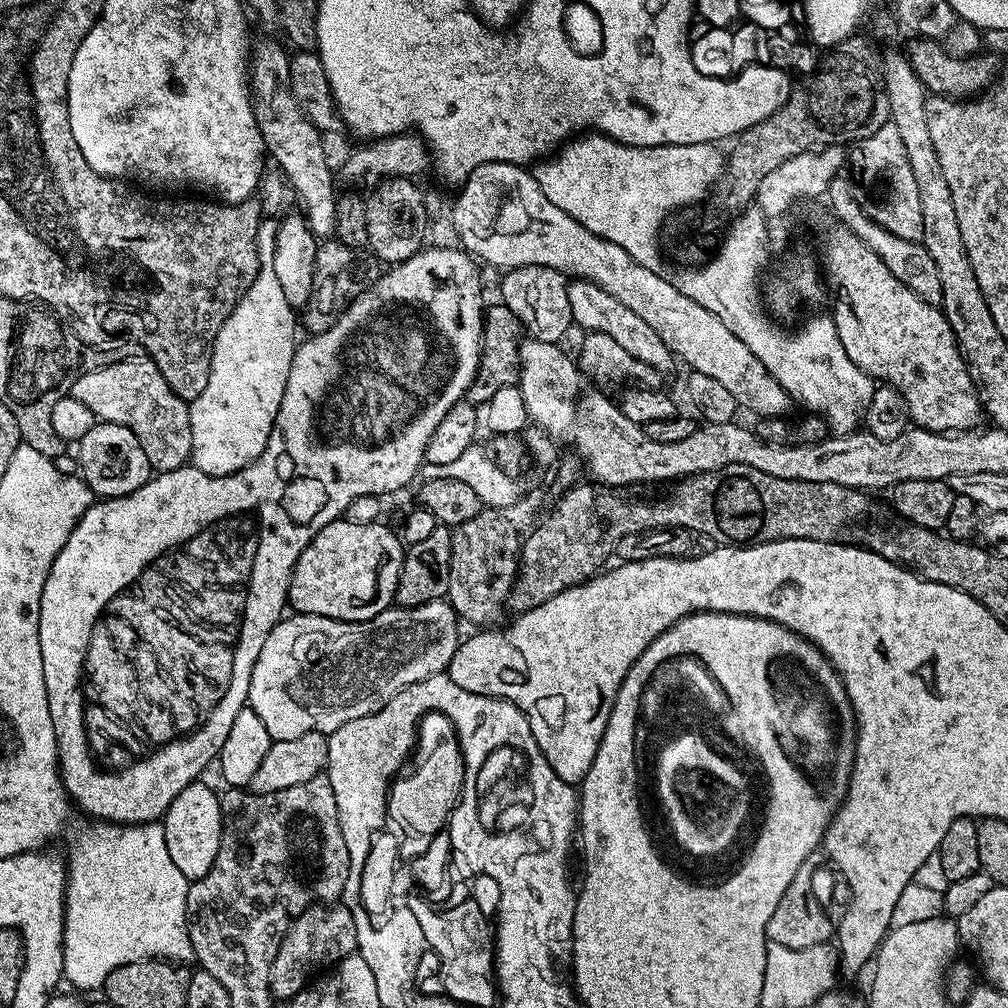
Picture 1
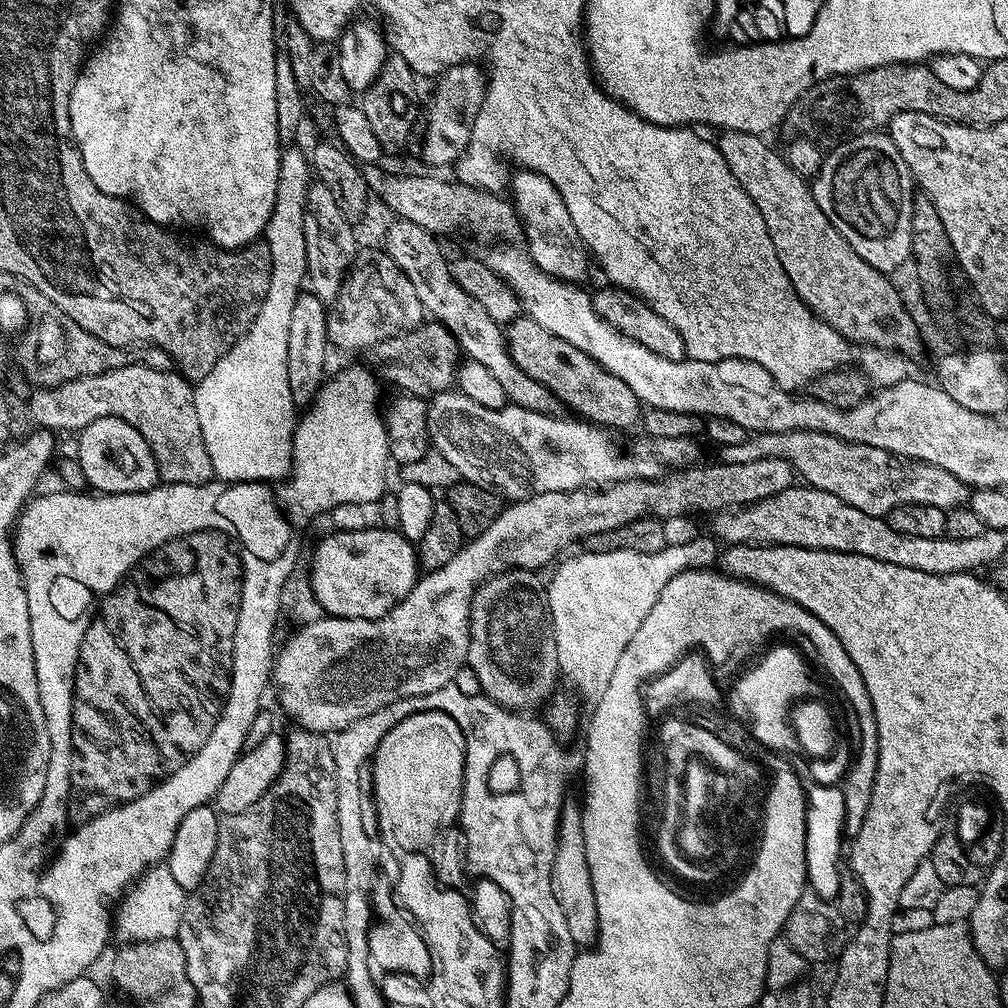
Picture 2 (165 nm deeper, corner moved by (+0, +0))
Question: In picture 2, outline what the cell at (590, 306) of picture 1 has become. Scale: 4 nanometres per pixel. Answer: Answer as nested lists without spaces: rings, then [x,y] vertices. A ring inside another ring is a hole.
[[[520,170],[517,173],[512,180],[512,188],[516,191],[514,207],[517,216],[520,217],[522,240],[529,258],[546,274],[564,280],[568,284],[583,285],[584,279],[588,276],[590,253],[585,248],[582,238],[578,238],[574,222],[570,222],[566,202],[562,202],[562,196],[545,176],[527,170]]]

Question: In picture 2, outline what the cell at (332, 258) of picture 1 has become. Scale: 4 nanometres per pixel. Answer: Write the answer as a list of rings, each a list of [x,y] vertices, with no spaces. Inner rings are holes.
[[[361,251],[345,277],[334,311],[328,317],[328,343],[333,349],[345,348],[348,352],[356,352],[359,348],[372,350],[386,338],[413,332],[425,320],[426,313],[414,290],[414,282],[398,270],[388,253]]]

